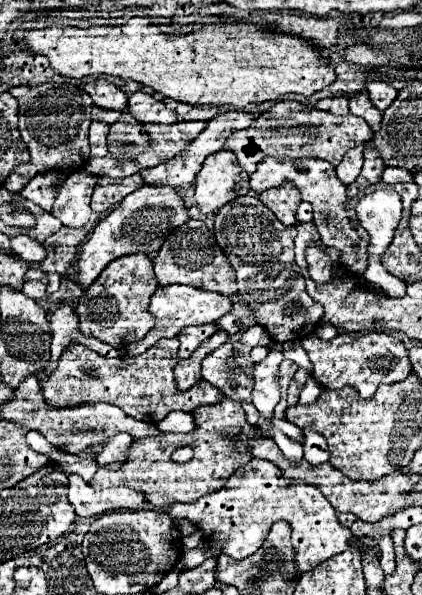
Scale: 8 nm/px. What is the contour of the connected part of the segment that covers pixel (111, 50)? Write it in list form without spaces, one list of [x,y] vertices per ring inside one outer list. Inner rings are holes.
[[[130,18],[128,24],[132,26],[50,26],[44,30],[26,30],[24,46],[30,54],[46,56],[56,74],[68,78],[108,74],[122,80],[136,80],[162,96],[190,106],[212,104],[244,110],[248,104],[278,100],[290,92],[312,96],[336,80],[336,72],[322,64],[322,56],[308,40],[284,36],[264,26],[244,22],[204,24],[196,32],[170,36],[144,24],[142,18]]]

